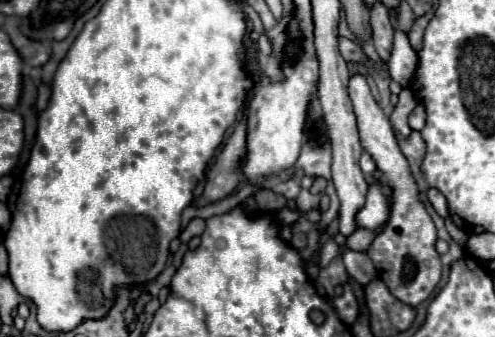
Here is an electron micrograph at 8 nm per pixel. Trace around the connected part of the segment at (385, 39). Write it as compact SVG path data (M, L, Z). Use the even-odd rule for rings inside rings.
M375 1L371 5L371 31L373 31L373 43L383 61L389 59L391 47L393 47L393 25L389 21L387 7L381 1Z

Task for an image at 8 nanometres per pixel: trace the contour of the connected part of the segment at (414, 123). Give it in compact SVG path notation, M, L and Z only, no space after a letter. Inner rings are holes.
M418 104L408 118L412 130L421 131L426 123L426 112L423 105Z

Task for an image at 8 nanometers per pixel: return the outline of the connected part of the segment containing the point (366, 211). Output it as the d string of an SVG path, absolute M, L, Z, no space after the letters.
M371 183L367 191L367 201L357 213L357 225L363 229L375 229L389 219L389 205L381 191L381 183Z

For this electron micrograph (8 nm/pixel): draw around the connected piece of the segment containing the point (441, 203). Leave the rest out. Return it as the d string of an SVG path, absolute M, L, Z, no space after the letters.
M429 189L429 191L427 191L427 197L429 197L433 209L435 209L441 217L447 217L449 211L447 211L447 201L445 201L445 197L443 197L437 189Z

